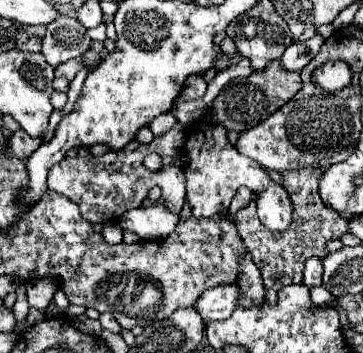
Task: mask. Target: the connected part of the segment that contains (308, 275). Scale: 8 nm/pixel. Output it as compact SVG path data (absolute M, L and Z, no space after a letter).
M309 258L309 262L305 262L305 270L303 270L303 284L307 288L321 286L321 276L323 276L323 260Z

